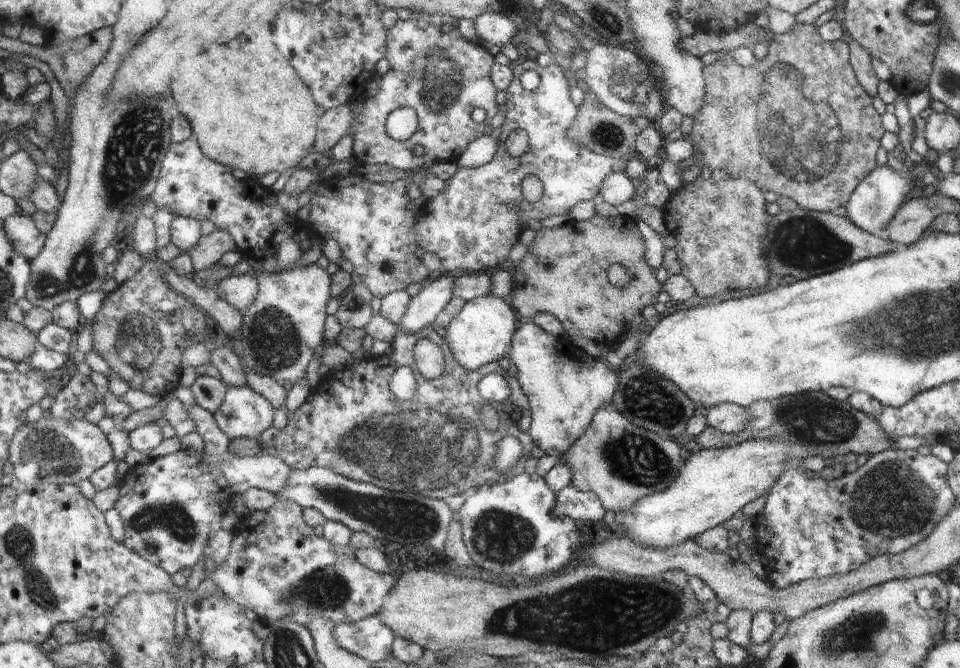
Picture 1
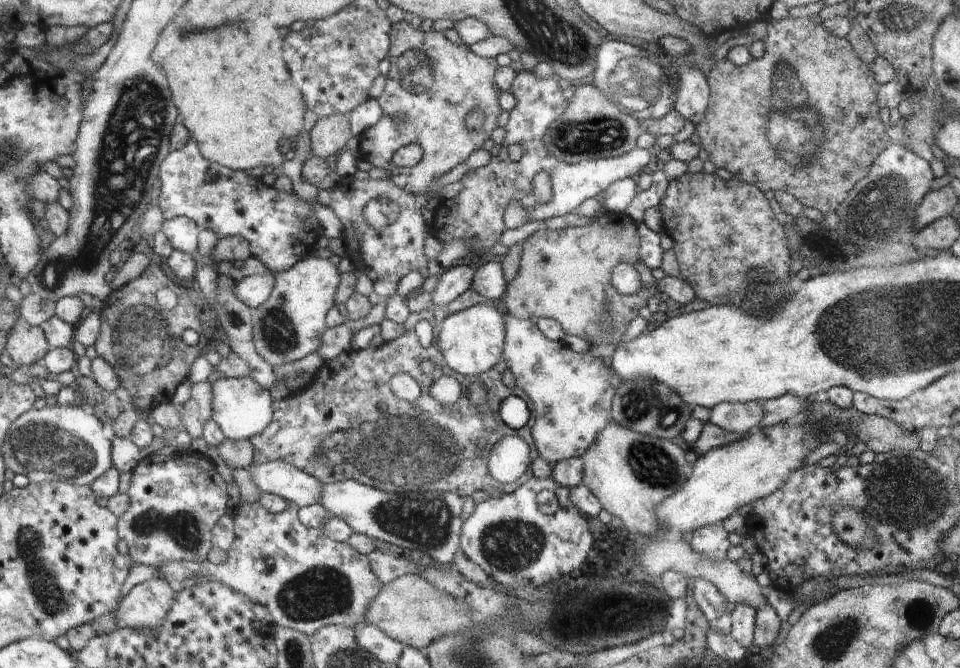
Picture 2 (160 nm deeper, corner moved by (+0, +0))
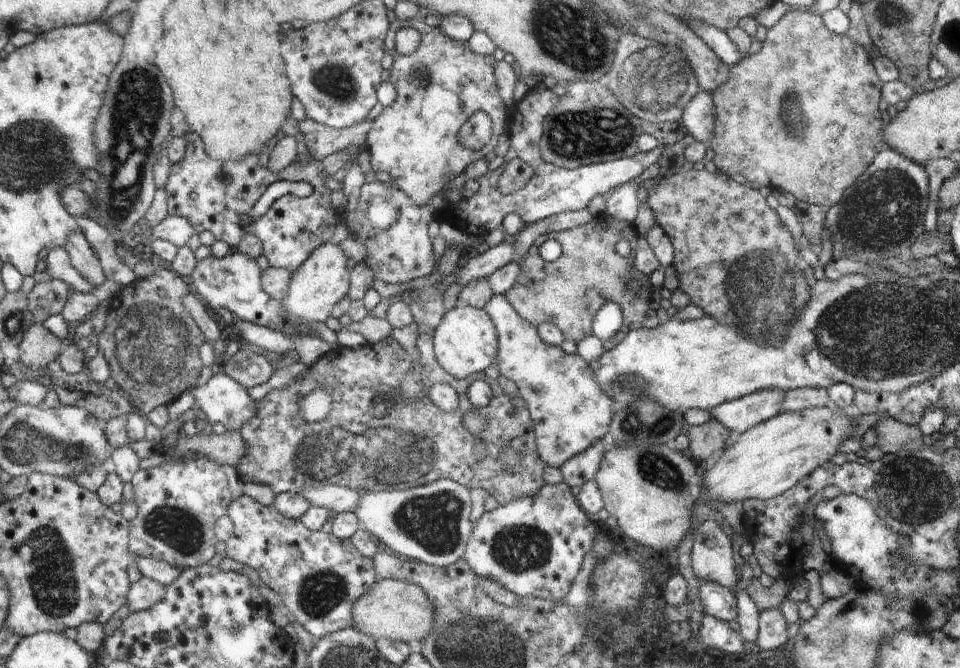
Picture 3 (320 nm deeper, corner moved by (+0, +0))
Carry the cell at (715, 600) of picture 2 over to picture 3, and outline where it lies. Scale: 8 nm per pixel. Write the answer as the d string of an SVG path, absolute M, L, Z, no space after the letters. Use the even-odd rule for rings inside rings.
M712 581L702 582L699 590L705 615L713 616L727 623L737 620L737 600L731 590Z

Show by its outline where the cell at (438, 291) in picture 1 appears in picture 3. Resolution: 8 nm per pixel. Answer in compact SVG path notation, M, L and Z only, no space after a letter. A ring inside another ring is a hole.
M502 242L497 246L489 248L483 254L478 254L461 264L462 271L458 274L456 283L463 287L471 280L480 277L489 277L499 268L506 266L517 258L517 248L515 244Z

